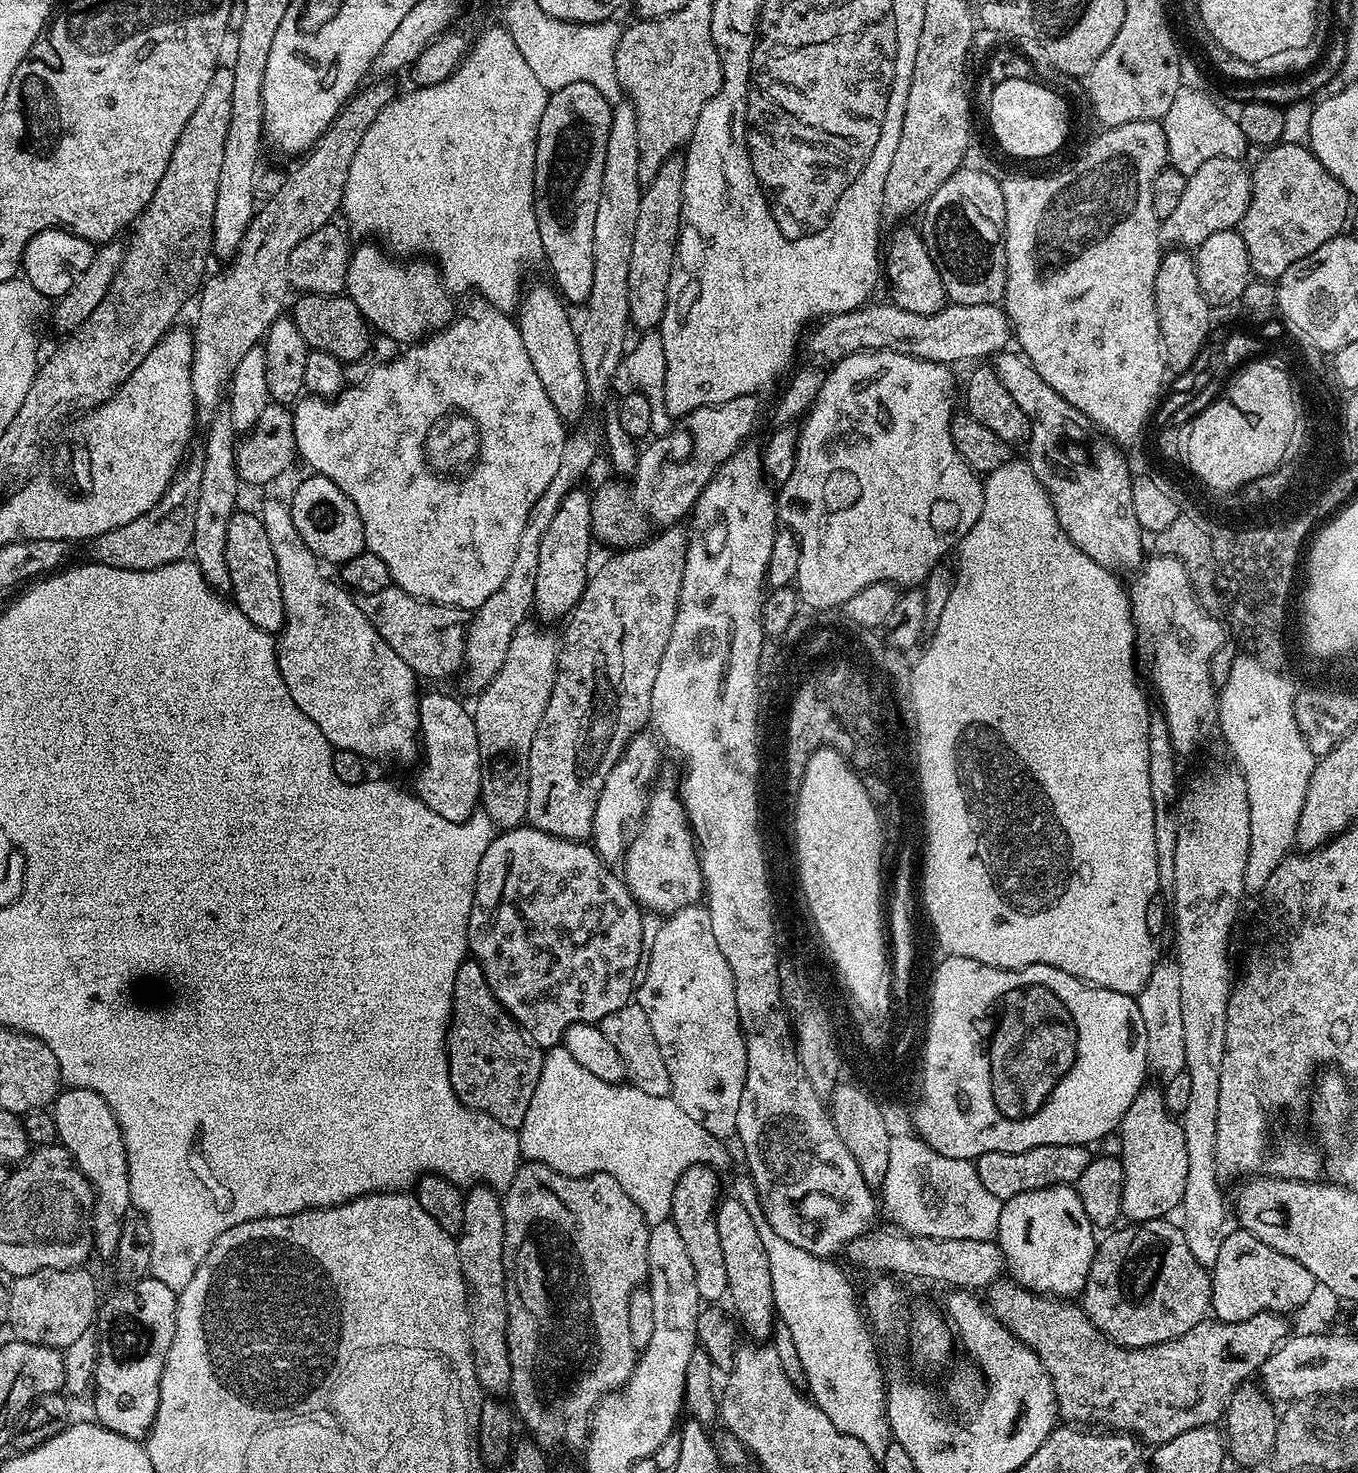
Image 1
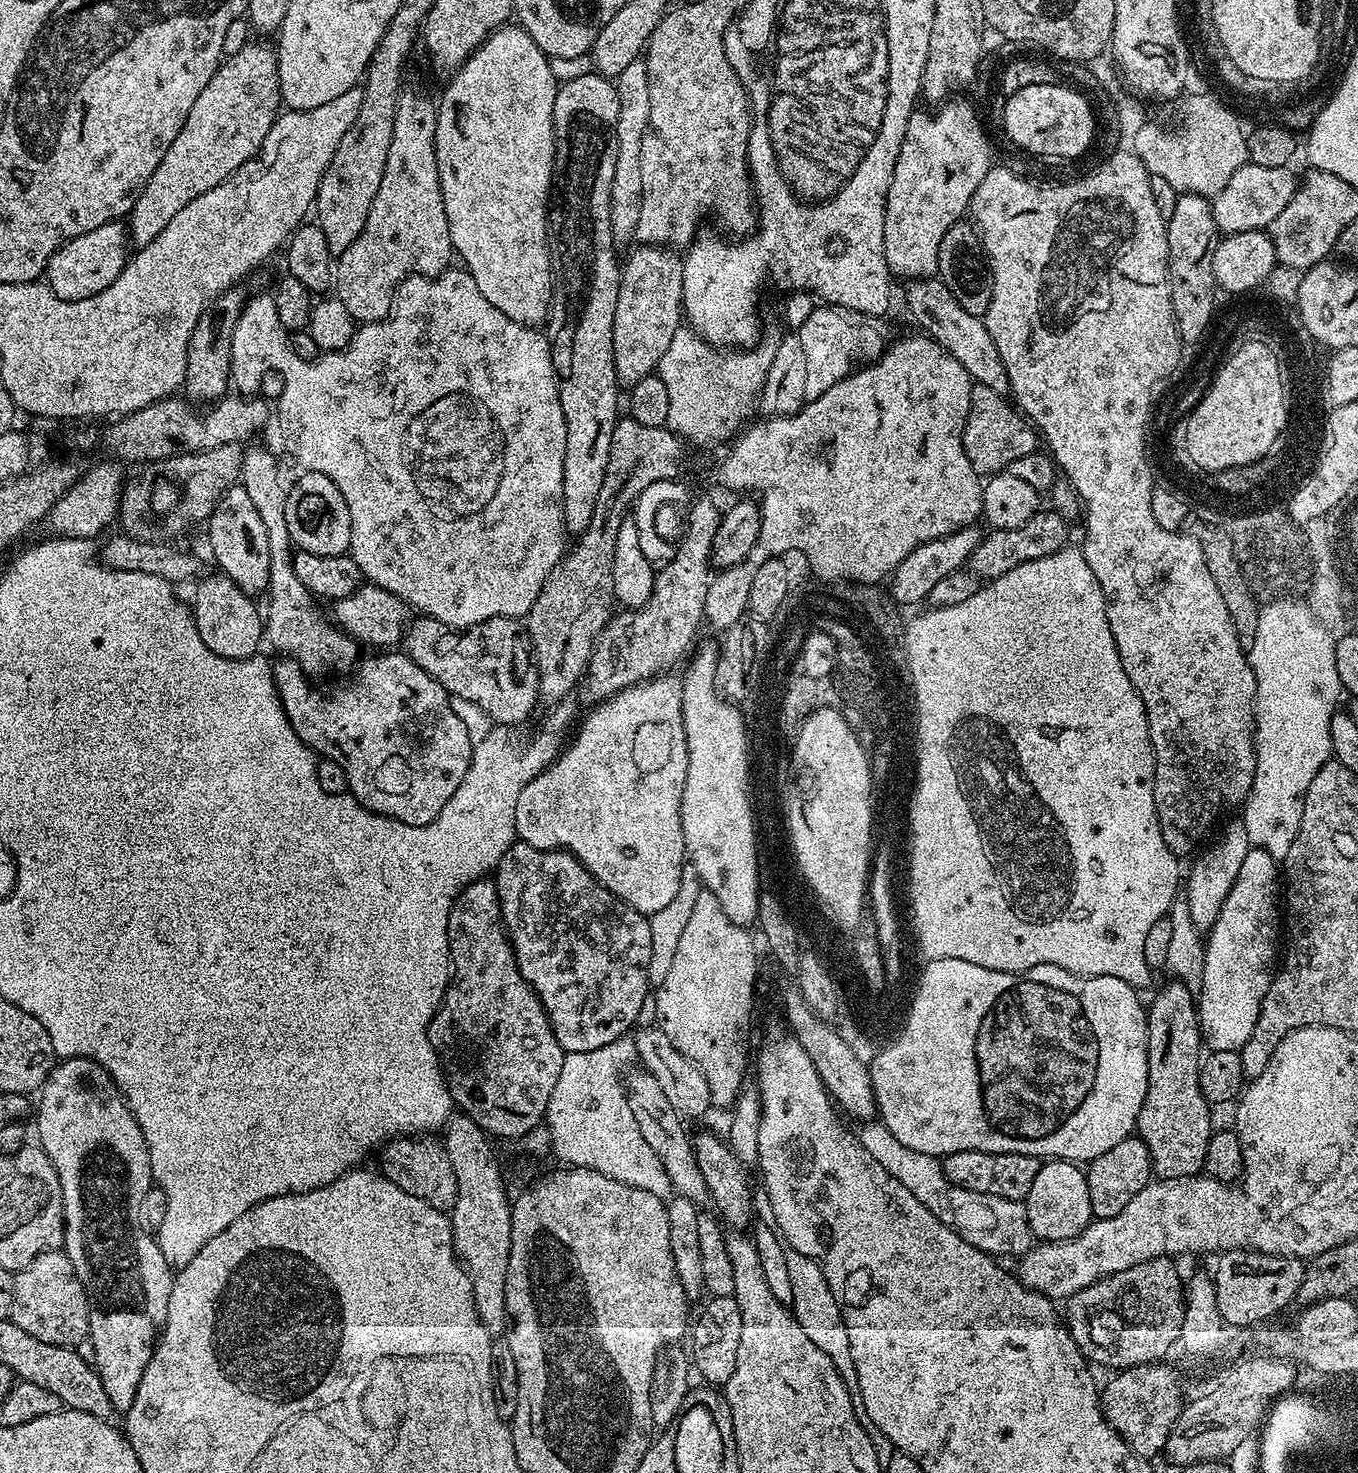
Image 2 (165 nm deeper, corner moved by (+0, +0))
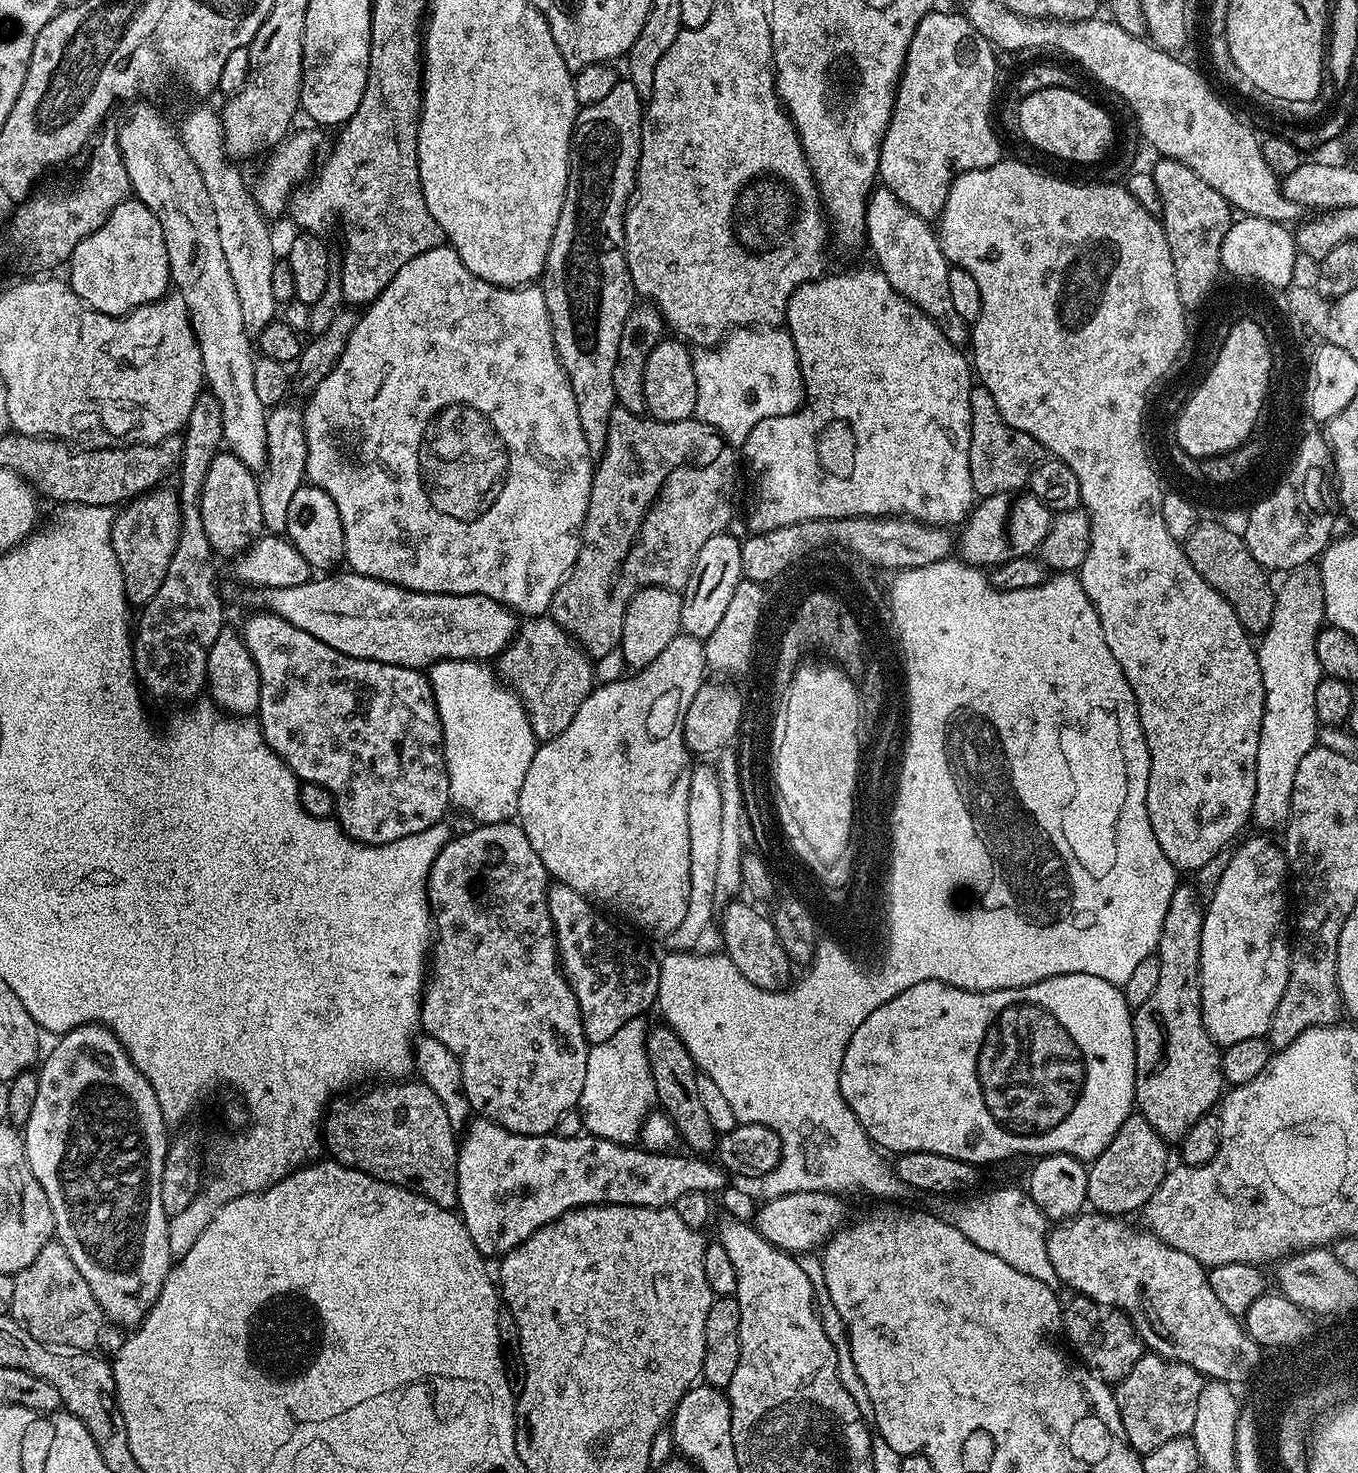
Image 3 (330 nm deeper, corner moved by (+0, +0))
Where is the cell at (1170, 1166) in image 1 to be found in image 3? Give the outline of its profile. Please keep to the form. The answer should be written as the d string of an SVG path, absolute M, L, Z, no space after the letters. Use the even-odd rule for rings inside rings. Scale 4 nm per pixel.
M1177 883L1170 898L1170 910L1166 910L1166 918L1162 922L1162 934L1158 945L1161 966L1158 986L1145 1004L1135 1009L1132 1018L1136 1047L1135 1107L1139 1115L1144 1116L1146 1122L1154 1126L1154 1130L1158 1130L1165 1142L1183 1140L1190 1126L1198 1122L1198 1118L1213 1111L1221 1103L1222 1093L1226 1088L1226 1081L1220 1069L1222 1048L1208 1033L1204 1025L1204 1012L1200 1008L1200 951L1205 909L1202 907L1199 891L1191 883L1188 884Z

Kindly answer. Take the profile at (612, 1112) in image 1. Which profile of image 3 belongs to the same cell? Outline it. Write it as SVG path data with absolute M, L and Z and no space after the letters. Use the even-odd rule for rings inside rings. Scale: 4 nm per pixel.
M637 1018L626 1022L626 1026L622 1026L614 1038L606 1038L606 1042L589 1047L586 1082L582 1082L578 1113L591 1135L626 1145L631 1145L639 1137L644 1120L657 1103L656 1087L648 1061L649 1031L650 1024L644 1018Z

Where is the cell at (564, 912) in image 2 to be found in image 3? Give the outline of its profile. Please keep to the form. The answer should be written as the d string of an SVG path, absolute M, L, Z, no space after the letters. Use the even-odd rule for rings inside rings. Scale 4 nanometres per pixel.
M553 883L548 890L548 909L556 931L556 951L560 967L578 998L582 1026L589 1045L614 1038L626 1022L637 1019L656 1004L660 966L636 940L620 936L614 925L599 916L592 901L578 894L569 884Z

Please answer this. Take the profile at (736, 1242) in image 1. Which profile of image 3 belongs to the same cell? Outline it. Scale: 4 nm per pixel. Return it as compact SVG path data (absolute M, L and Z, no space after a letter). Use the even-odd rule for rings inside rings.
M670 1026L653 1027L648 1033L648 1061L656 1087L656 1099L672 1124L676 1127L679 1139L688 1143L687 1151L692 1154L708 1154L718 1144L718 1133L702 1106L702 1094L698 1090L698 1069L691 1054L686 1050L682 1038Z

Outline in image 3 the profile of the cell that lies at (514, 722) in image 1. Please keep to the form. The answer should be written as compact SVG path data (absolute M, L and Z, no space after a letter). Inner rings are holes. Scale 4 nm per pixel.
M617 407L610 414L606 446L592 473L592 489L580 553L552 599L550 615L593 658L617 651L623 619L636 592L646 587L683 589L706 538L725 531L732 520L732 495L738 492L738 452L718 429L701 420L662 422Z

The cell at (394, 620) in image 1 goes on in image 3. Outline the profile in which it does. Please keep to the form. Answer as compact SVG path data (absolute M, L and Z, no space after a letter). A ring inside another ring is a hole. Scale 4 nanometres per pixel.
M545 614L542 616L533 616L531 618L525 619L523 623L519 625L516 637L509 642L507 648L500 653L498 657L498 663L500 663L500 668L498 667L499 675L502 677L505 684L512 689L513 692L519 696L520 701L523 702L524 708L528 711L528 721L530 726L534 730L537 741L543 742L545 740L553 740L558 738L558 734L562 734L562 730L566 730L566 726L570 726L570 722L574 722L574 714L578 714L578 706L582 706L582 702L585 698L592 693L594 687L594 660L593 657L589 656L583 648L580 647L580 643L566 631L562 626L558 626L558 622L554 622L551 615Z

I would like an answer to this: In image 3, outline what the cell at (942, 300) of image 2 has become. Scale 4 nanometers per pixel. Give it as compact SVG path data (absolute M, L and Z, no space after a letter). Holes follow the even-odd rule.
M880 186L869 195L864 226L866 244L872 247L872 252L876 255L875 267L879 268L882 274L886 274L890 286L894 286L894 290L898 290L898 294L902 294L902 298L906 298L914 306L921 308L940 327L942 334L946 334L946 338L951 344L963 345L963 340L965 343L969 339L970 328L962 318L958 318L958 314L954 311L954 301L950 299L950 278L948 277L950 265L947 258L944 257L943 250L940 249L940 241L933 225L929 221L923 220L918 214L914 214L914 210L907 208L889 188Z

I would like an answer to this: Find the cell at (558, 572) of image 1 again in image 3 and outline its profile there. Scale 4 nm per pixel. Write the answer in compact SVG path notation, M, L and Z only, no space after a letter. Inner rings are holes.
M620 78L606 98L585 104L577 111L576 124L572 127L572 149L566 157L568 185L562 202L562 214L550 242L542 277L556 353L574 390L574 402L578 402L578 422L582 422L586 446L596 458L604 453L610 414L618 407L614 394L614 366L618 358L618 342L622 342L622 326L626 326L626 318L634 307L628 253L624 251L624 214L628 211L632 190L636 186L644 110L645 105L638 90L634 90L632 81Z

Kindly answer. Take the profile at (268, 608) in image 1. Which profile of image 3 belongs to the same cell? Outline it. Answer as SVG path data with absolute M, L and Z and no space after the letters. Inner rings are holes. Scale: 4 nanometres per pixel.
M221 450L210 462L200 495L200 517L202 526L206 526L206 538L210 538L213 553L219 555L221 552L231 557L239 553L248 545L255 544L265 531L257 473L246 467L233 452Z

